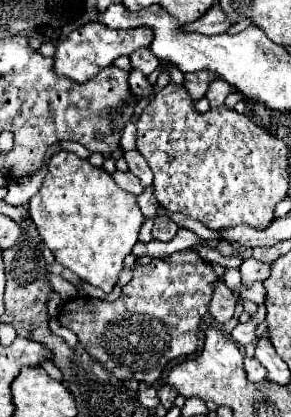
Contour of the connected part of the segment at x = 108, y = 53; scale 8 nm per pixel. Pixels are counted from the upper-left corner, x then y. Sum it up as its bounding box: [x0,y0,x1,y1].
[54,21,152,83]

